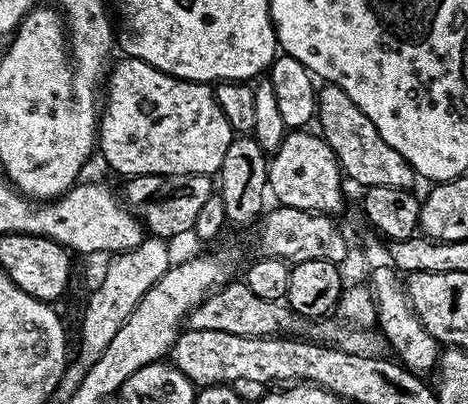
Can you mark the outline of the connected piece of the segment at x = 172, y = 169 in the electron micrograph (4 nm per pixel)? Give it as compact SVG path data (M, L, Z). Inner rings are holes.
M123 56L122 61L113 62L114 70L109 70L108 76L104 81L104 104L100 109L100 120L98 122L97 148L102 149L102 157L118 173L123 173L123 178L131 177L189 177L195 173L205 173L207 175L217 174L224 163L224 155L228 147L234 142L235 132L231 129L228 119L224 119L224 111L218 105L218 100L214 98L213 88L209 84L201 81L185 81L179 77L168 75L148 63L144 63L139 57Z

